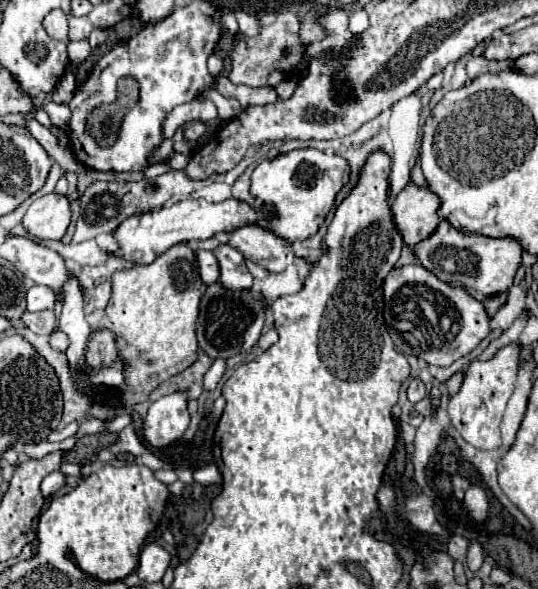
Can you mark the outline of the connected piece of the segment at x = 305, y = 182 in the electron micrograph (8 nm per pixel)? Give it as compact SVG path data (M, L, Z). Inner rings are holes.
M295 149L291 153L277 155L273 159L261 161L251 175L251 195L261 199L265 207L271 207L271 219L267 227L273 235L287 243L305 241L315 235L319 225L325 221L329 209L333 207L335 195L349 179L349 165L343 157L333 153L323 153L319 149Z

